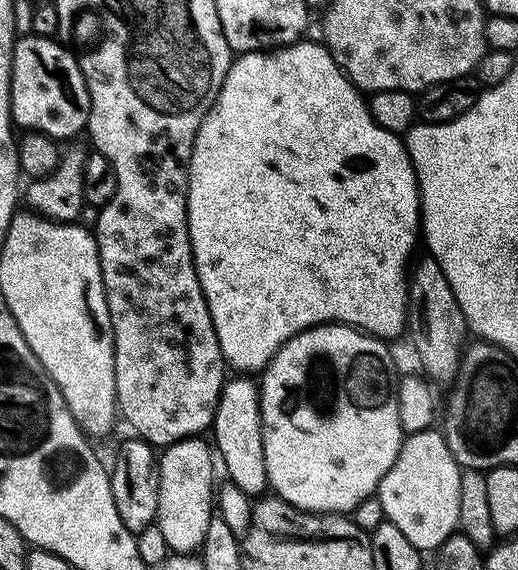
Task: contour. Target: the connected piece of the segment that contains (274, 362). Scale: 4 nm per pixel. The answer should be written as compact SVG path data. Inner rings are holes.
M333 323L330 325L315 325L313 329L294 335L285 345L273 355L263 370L258 381L260 391L260 422L262 423L262 451L266 455L266 475L271 492L293 505L303 513L348 513L356 509L368 496L375 494L380 487L380 481L394 467L394 459L398 459L400 445L405 439L405 431L398 419L398 399L396 398L397 374L392 374L392 357L383 340L361 333L350 325Z

